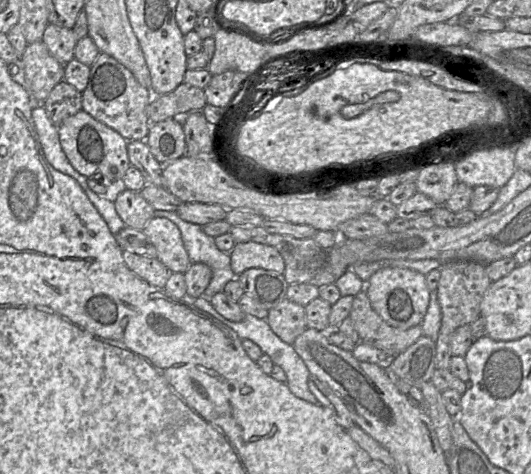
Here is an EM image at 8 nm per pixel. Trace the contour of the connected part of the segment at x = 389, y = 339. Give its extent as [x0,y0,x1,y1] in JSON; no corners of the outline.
[349,288,423,356]

